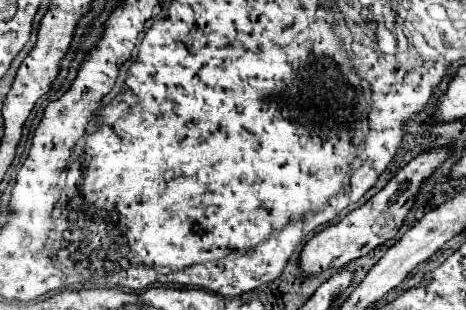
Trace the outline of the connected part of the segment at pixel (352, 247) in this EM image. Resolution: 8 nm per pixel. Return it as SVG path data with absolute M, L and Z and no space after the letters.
M436 148L434 152L430 150L430 152L420 154L410 164L406 164L402 170L398 170L398 174L376 196L372 196L366 204L362 204L360 208L346 214L338 224L332 224L332 226L326 226L324 230L320 230L314 238L310 238L304 244L304 248L298 256L300 272L306 276L316 276L326 268L336 268L336 270L344 268L352 260L374 250L376 246L382 246L384 242L392 240L398 234L406 214L412 208L414 196L418 194L420 184L448 158L448 154L450 152L444 148Z

